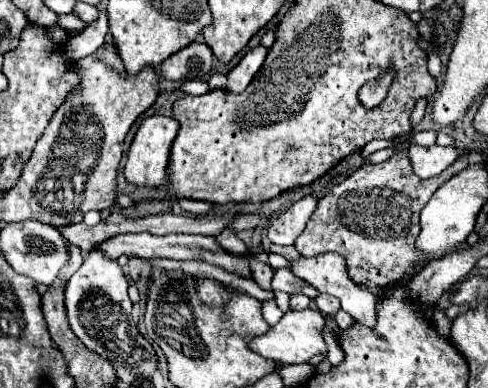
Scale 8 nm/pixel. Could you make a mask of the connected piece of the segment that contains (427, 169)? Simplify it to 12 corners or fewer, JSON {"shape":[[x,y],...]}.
{"shape":[[409,144],[413,172],[433,178],[457,160],[453,146]]}

